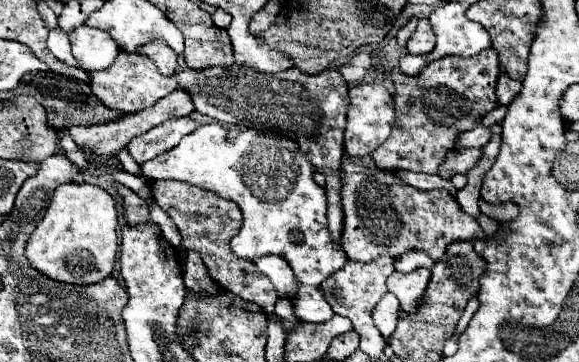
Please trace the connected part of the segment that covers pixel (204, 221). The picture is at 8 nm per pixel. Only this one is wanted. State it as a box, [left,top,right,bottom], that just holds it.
[152,180,278,310]

